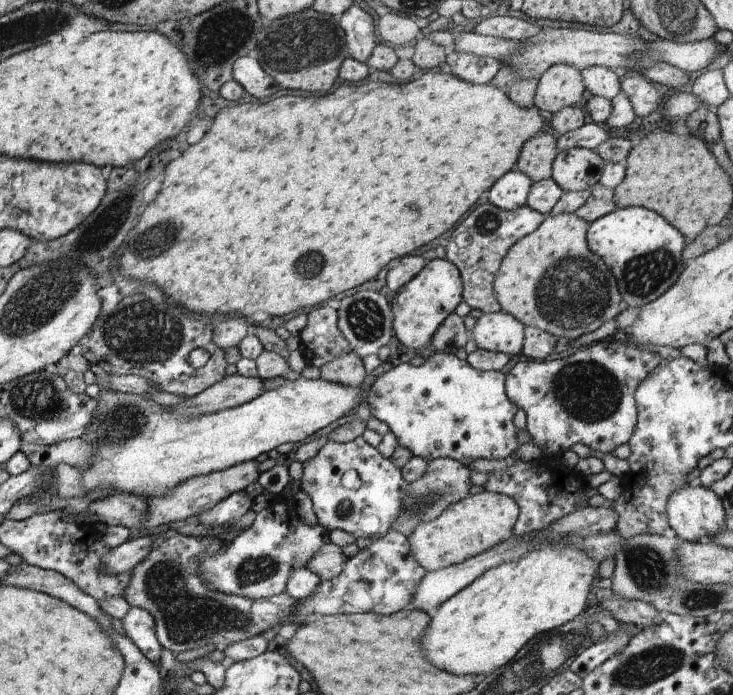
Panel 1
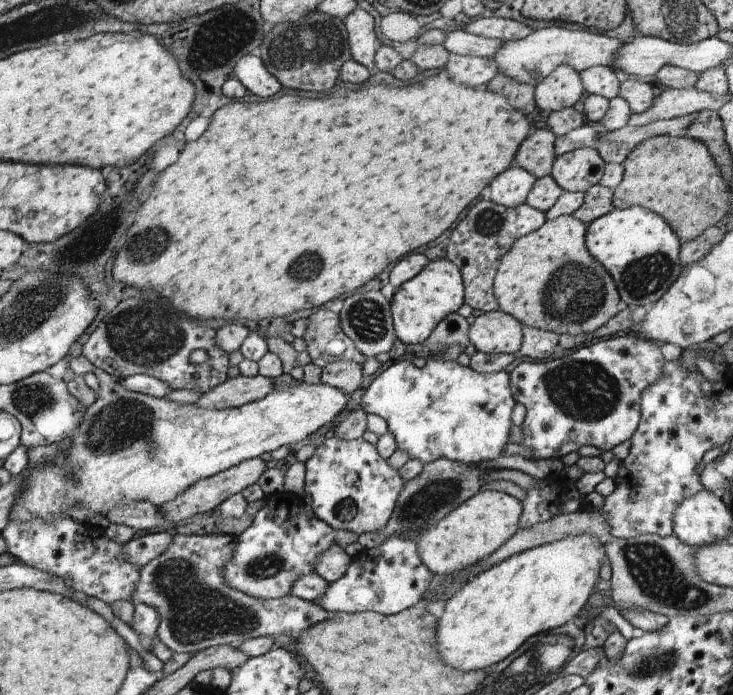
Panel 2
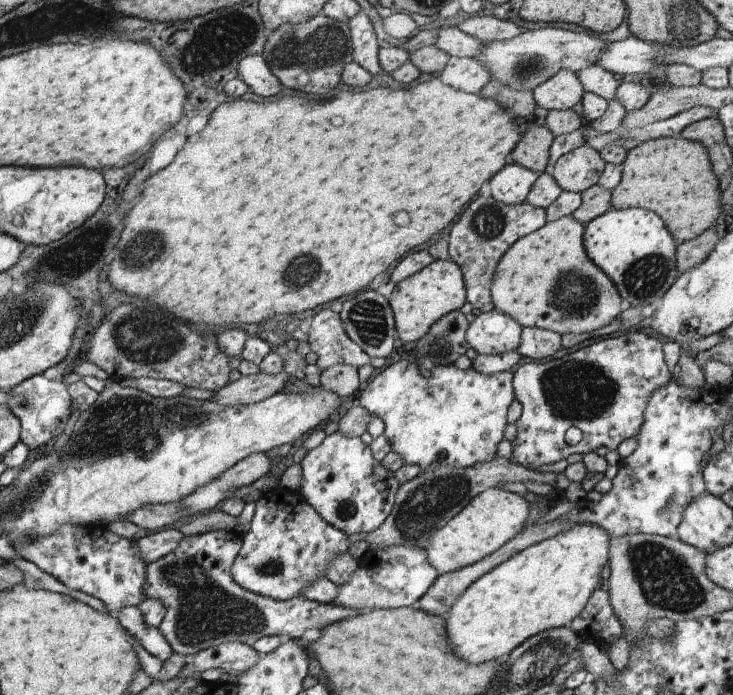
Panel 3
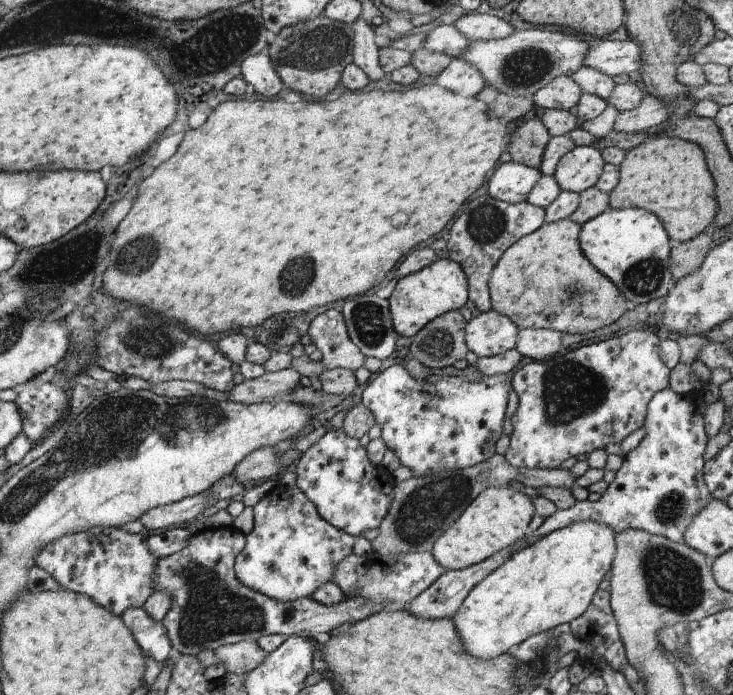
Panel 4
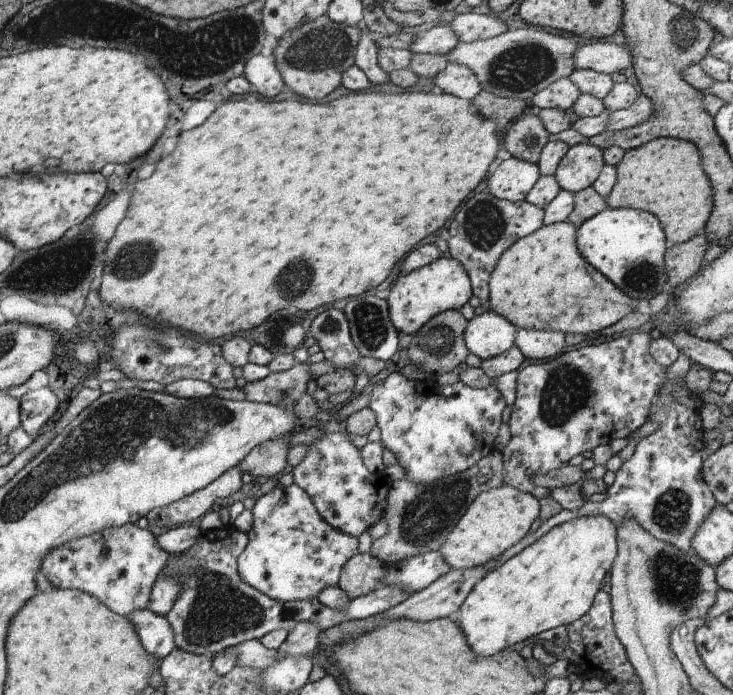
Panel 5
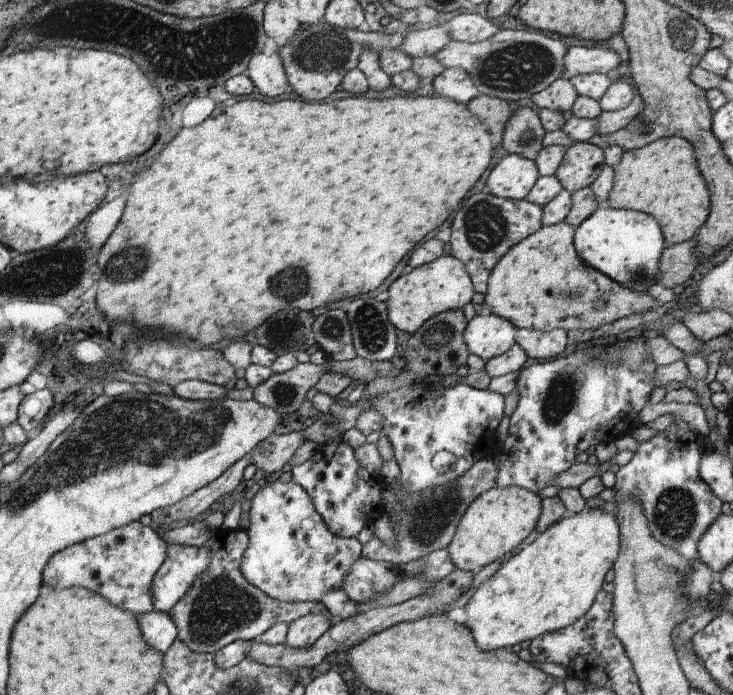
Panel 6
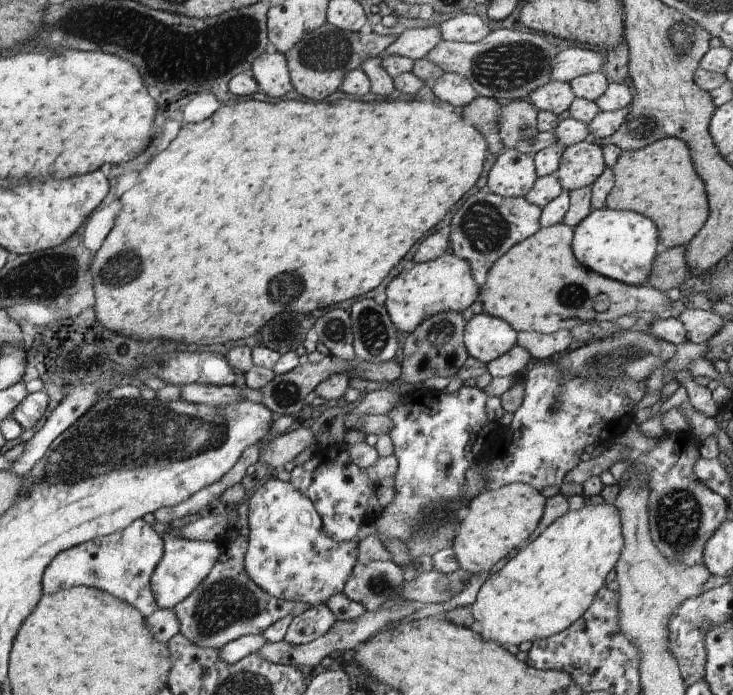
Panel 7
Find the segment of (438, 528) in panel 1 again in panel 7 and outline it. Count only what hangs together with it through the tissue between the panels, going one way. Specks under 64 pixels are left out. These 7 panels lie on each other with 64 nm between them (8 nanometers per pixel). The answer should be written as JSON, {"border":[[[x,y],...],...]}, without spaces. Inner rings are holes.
{"border":[[[509,483],[471,498],[452,538],[452,549],[458,565],[466,573],[487,572],[511,549],[535,534],[543,514],[545,498],[527,483]]]}

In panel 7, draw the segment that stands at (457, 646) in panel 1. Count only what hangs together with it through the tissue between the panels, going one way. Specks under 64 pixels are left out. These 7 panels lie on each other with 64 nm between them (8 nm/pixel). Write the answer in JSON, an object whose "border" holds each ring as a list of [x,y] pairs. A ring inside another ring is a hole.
{"border":[[[596,498],[586,501],[581,508],[568,510],[543,532],[535,533],[525,548],[519,549],[501,569],[488,575],[469,606],[472,617],[482,626],[481,638],[501,646],[518,645],[526,640],[533,642],[554,635],[577,620],[604,585],[607,572],[617,562],[623,544],[620,522],[615,505]]]}

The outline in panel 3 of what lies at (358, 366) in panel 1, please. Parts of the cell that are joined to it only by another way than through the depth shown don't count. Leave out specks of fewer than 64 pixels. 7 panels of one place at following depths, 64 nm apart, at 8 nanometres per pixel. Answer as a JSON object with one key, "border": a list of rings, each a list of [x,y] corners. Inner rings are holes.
{"border":[[[333,365],[320,372],[320,387],[323,391],[335,393],[341,399],[359,388],[357,369],[349,365]]]}

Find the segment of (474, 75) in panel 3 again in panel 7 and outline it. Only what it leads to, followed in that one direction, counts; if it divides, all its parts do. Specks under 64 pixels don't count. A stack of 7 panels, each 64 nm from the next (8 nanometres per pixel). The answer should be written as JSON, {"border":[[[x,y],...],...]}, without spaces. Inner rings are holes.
{"border":[[[443,73],[430,86],[439,101],[453,104],[456,109],[469,104],[478,96],[469,81],[457,73]]]}

